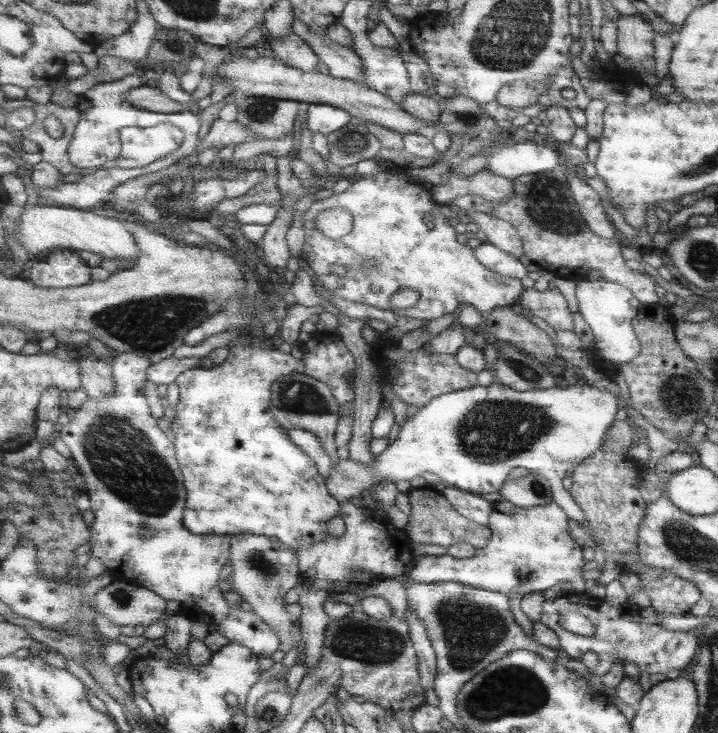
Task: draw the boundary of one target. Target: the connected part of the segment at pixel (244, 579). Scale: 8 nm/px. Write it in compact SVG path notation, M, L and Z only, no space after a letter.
M237 534L231 536L231 564L233 564L233 572L229 580L235 586L233 590L243 596L249 610L259 614L263 622L267 622L279 632L283 644L281 652L283 654L291 652L291 648L295 646L293 642L295 638L291 634L293 618L285 610L285 594L291 588L297 588L297 584L303 578L299 566L299 552L285 548L279 540L271 540L269 536L263 534Z

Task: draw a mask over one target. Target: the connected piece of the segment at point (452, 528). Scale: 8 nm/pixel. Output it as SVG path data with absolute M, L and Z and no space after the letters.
M413 488L407 496L409 496L409 504L411 504L411 518L405 528L409 530L409 536L411 536L413 544L417 546L417 550L423 544L439 544L449 550L457 542L469 542L475 548L483 548L491 542L493 530L489 526L477 524L477 522L461 516L455 510L455 506L445 498L443 492L435 492L433 488Z

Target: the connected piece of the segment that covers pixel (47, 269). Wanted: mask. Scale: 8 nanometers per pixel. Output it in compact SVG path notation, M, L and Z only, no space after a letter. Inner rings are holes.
M57 252L47 262L33 262L23 276L41 288L71 288L91 284L93 268L77 252Z

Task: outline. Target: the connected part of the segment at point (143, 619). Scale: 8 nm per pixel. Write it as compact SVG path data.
M115 580L103 588L93 602L97 614L103 614L119 626L151 626L167 616L165 598L129 580Z

